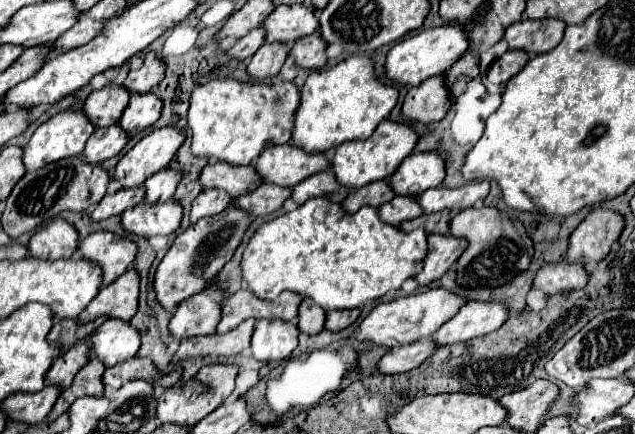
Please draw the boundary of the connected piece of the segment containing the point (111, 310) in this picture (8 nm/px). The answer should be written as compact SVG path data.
M134 269L126 271L124 275L120 275L112 285L108 285L106 289L102 289L94 301L90 301L90 305L82 311L82 315L78 317L80 323L90 323L94 319L98 319L100 315L108 315L110 319L120 319L120 321L130 321L134 317L138 309L138 273Z

